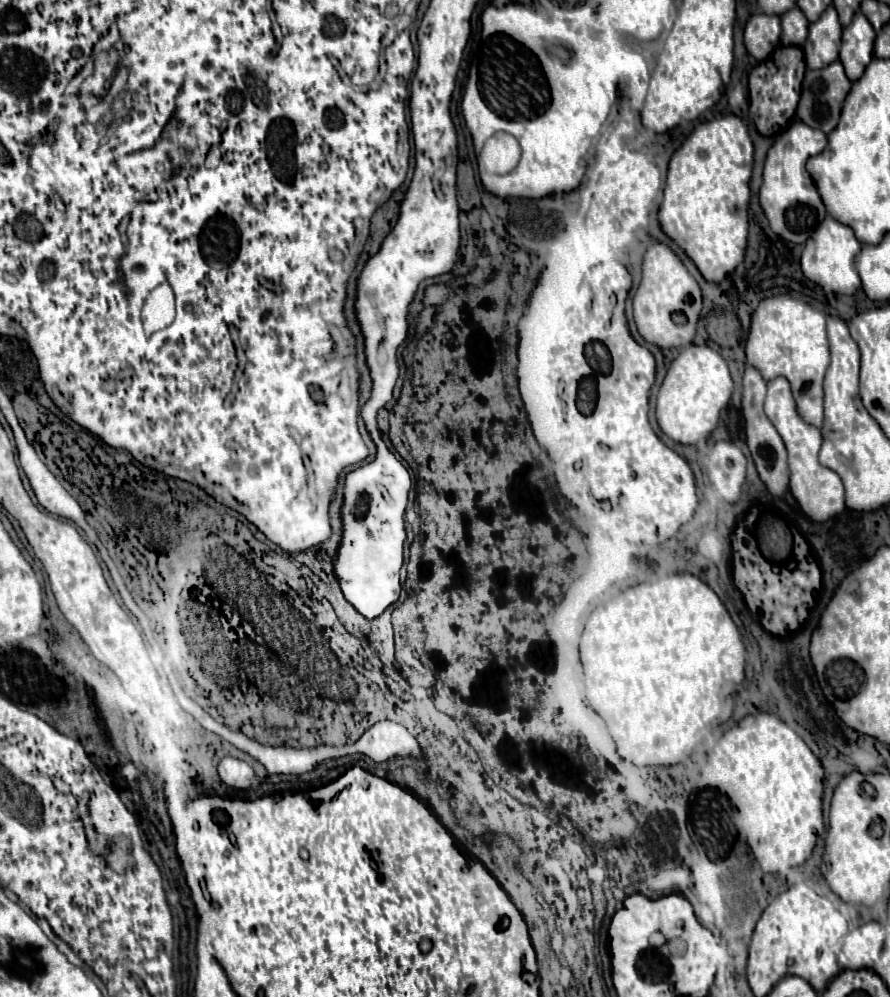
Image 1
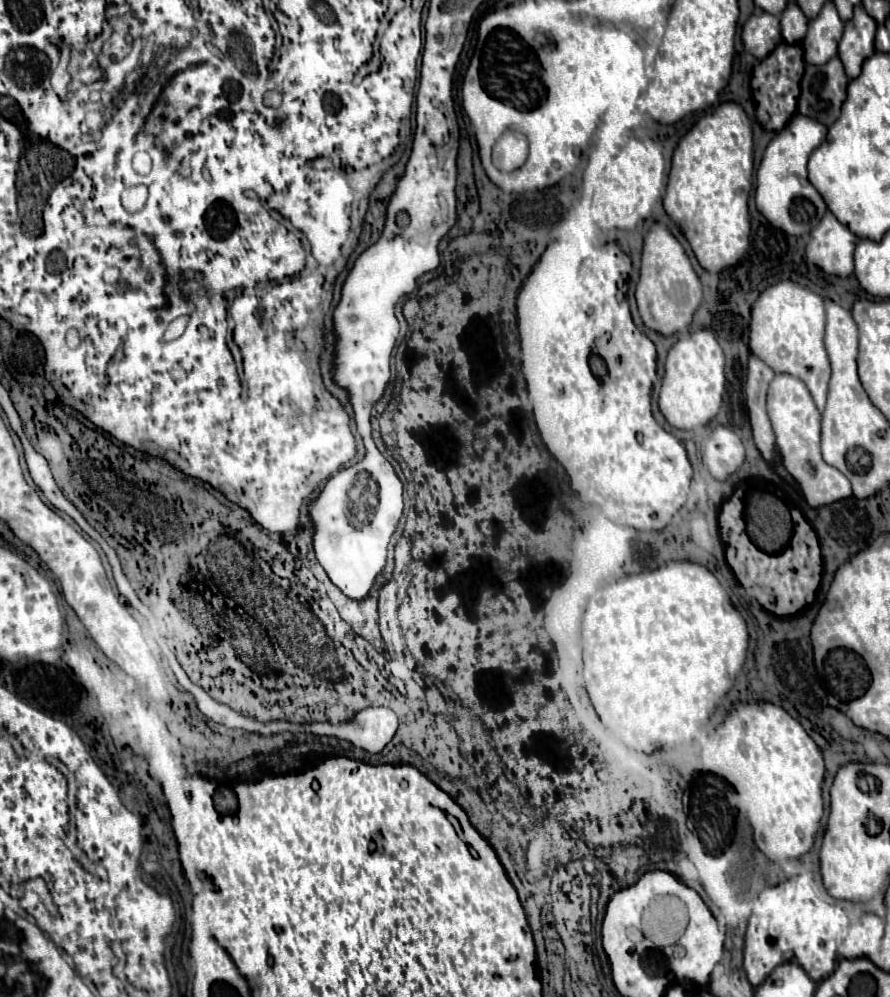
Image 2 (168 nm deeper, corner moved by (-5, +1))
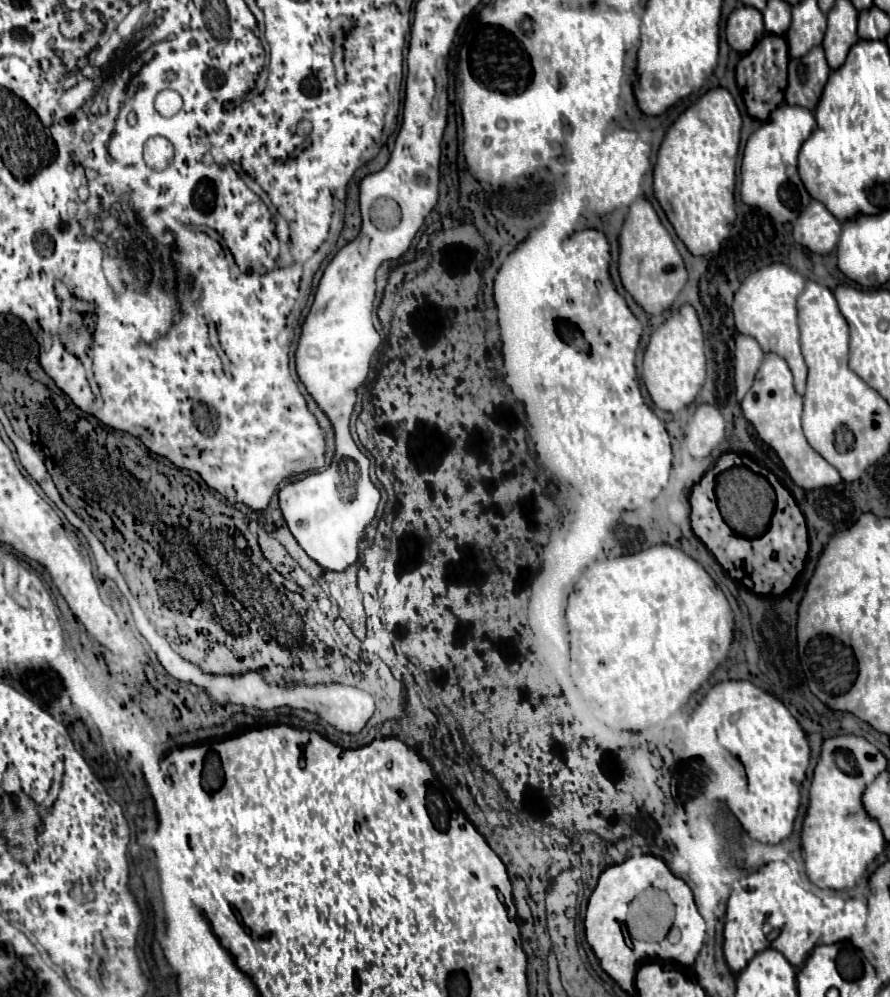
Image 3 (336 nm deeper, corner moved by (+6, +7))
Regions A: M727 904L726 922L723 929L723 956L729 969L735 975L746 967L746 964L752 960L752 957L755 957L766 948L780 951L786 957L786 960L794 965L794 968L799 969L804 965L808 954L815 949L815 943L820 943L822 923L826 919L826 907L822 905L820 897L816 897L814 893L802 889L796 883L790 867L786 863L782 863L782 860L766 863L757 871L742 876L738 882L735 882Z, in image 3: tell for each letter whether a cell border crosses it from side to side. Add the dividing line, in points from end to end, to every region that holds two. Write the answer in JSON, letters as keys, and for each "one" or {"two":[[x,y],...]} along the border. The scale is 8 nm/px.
{"A":"one"}

